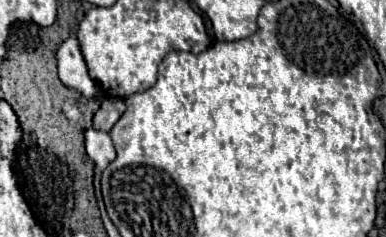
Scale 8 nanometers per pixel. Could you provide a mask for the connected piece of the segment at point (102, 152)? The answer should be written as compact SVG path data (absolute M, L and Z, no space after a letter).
M93 128L85 132L85 148L87 148L89 158L101 170L105 170L117 156L111 136L107 132L99 132L99 130L93 130Z

